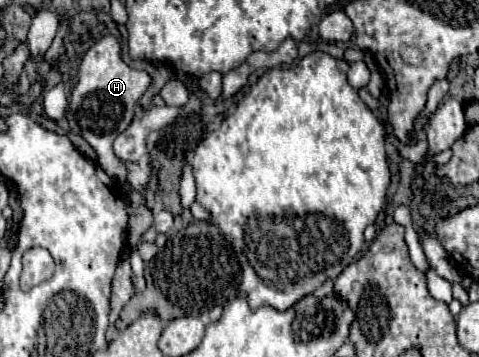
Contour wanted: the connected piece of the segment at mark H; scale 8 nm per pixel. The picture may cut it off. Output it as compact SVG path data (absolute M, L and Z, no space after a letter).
M104 36L100 38L82 58L80 72L78 72L78 84L72 92L66 118L74 134L82 134L90 146L96 150L100 166L106 174L120 180L126 178L126 170L116 158L112 150L112 142L118 134L122 134L130 122L136 116L138 100L152 84L152 78L144 70L134 70L122 60L122 46L116 40L116 36Z

